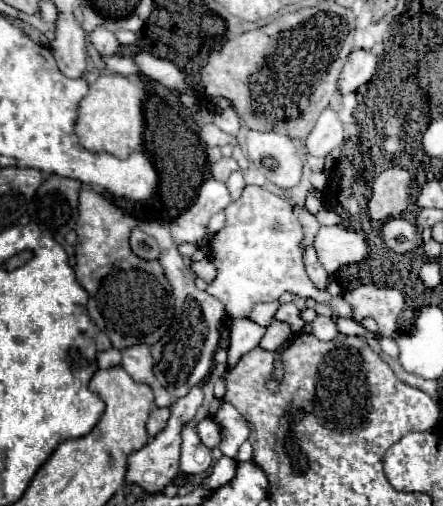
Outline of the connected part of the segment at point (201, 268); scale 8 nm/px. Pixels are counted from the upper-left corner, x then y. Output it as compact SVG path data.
M208 257L208 263L192 263L192 271L198 277L202 277L206 283L214 281L214 277L216 277L216 269L214 269L214 263L210 261L210 257Z

